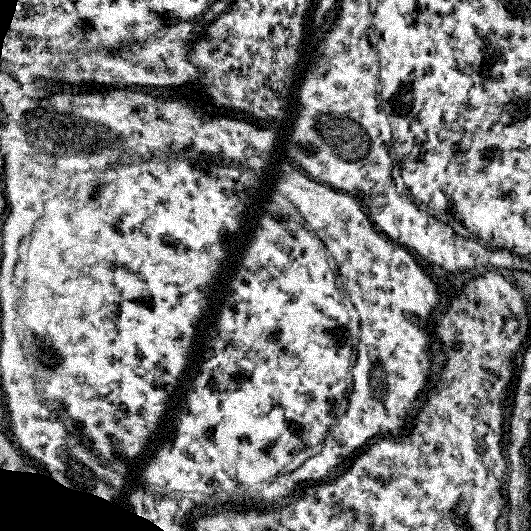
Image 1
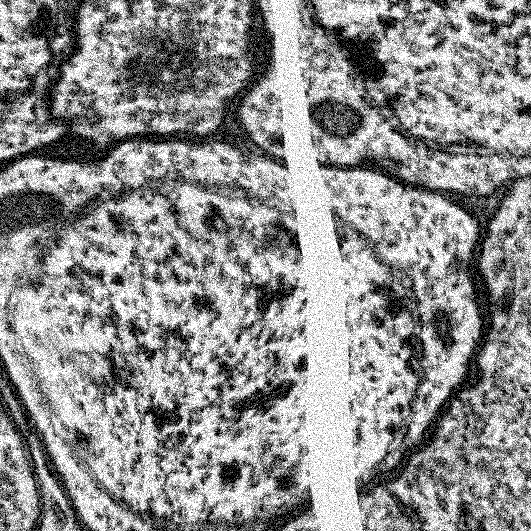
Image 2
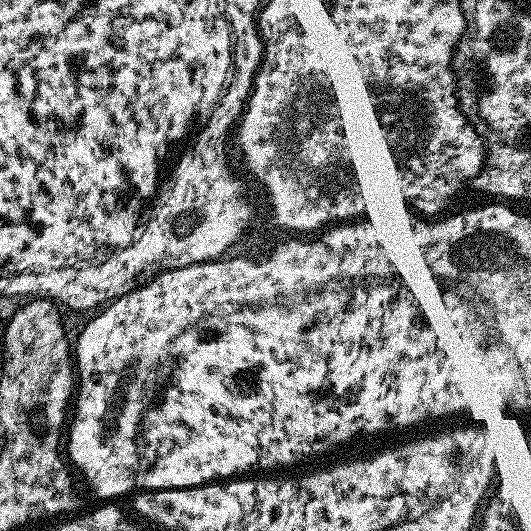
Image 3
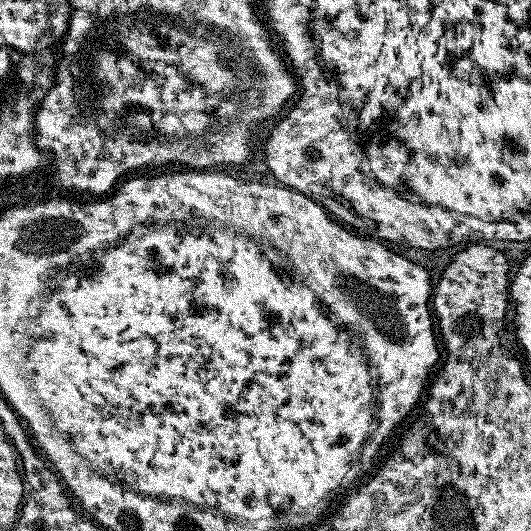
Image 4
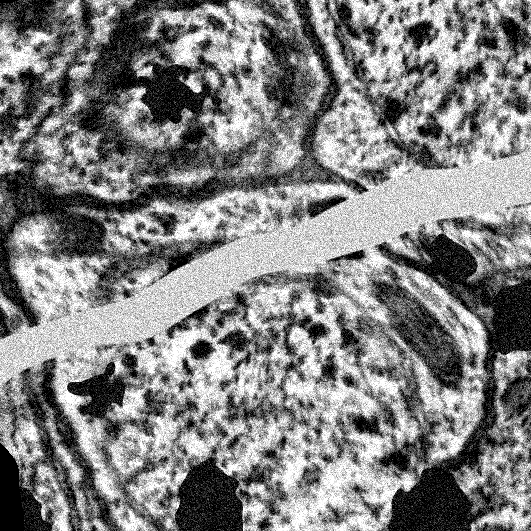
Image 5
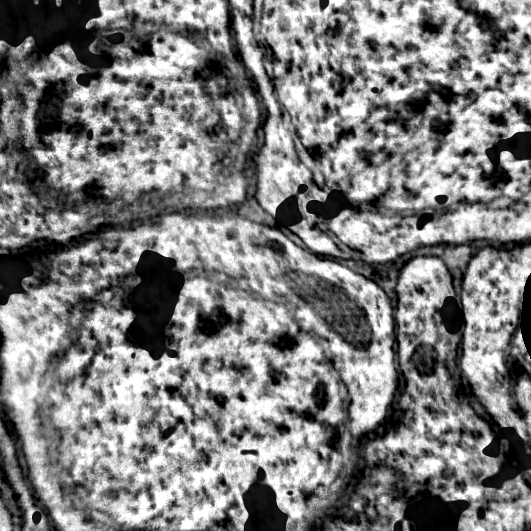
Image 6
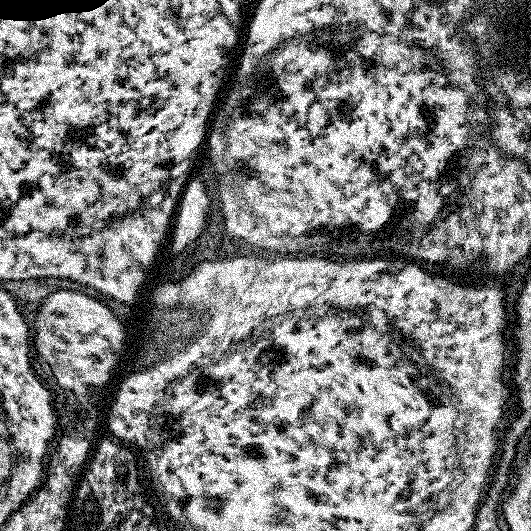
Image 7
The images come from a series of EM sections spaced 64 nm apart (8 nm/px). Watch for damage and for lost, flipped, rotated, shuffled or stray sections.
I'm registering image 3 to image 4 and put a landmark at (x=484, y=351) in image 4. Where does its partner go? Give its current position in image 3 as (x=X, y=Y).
(x=29, y=457)

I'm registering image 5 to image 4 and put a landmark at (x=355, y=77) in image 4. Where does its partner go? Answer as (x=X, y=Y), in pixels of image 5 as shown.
(x=379, y=60)

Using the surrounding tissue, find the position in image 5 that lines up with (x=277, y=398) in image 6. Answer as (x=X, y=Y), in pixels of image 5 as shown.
(x=333, y=403)

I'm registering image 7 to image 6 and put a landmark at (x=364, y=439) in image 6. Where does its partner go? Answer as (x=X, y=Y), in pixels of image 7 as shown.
(x=124, y=452)

